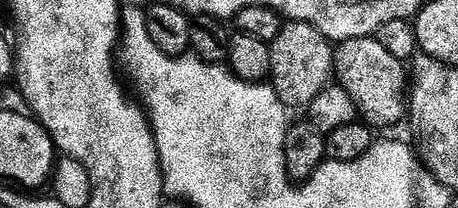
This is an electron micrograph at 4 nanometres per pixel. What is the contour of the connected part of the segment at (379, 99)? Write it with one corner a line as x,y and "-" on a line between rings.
362,37
342,42
335,49
336,70
343,73
341,84
358,106
362,120
382,131
395,126
407,113
406,66
382,47
378,38

